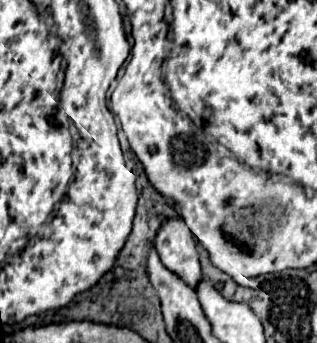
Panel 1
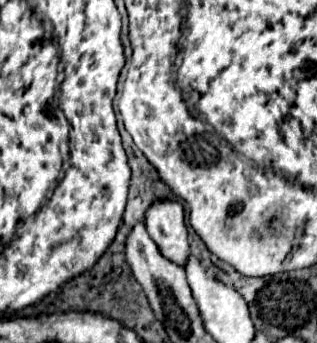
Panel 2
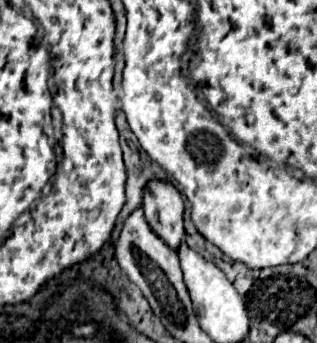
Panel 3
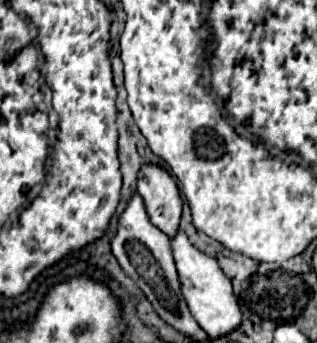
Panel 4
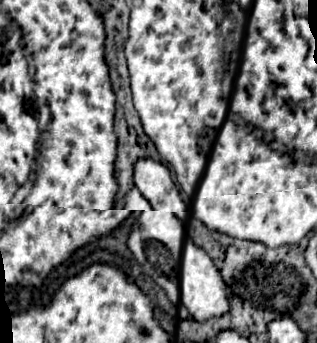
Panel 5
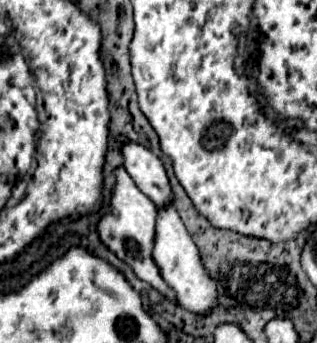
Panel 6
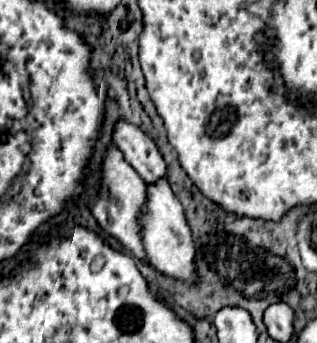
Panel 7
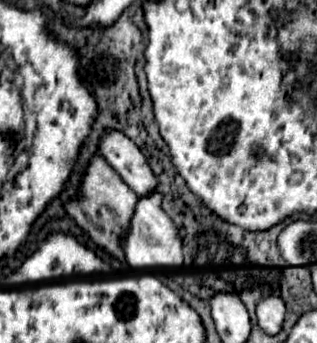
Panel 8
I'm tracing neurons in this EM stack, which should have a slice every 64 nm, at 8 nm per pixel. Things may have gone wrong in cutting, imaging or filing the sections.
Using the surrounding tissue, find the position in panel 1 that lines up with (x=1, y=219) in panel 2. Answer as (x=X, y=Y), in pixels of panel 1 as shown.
(x=7, y=225)

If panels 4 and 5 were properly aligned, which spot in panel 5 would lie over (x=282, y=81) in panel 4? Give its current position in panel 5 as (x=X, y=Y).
(x=262, y=78)

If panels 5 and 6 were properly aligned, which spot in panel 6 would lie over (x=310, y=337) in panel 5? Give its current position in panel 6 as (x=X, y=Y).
(x=311, y=342)

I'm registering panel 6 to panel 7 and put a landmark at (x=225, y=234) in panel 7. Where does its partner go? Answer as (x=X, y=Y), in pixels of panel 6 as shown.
(x=223, y=242)

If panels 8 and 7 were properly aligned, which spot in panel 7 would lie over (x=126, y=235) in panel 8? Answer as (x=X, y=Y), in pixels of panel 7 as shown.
(x=127, y=209)

